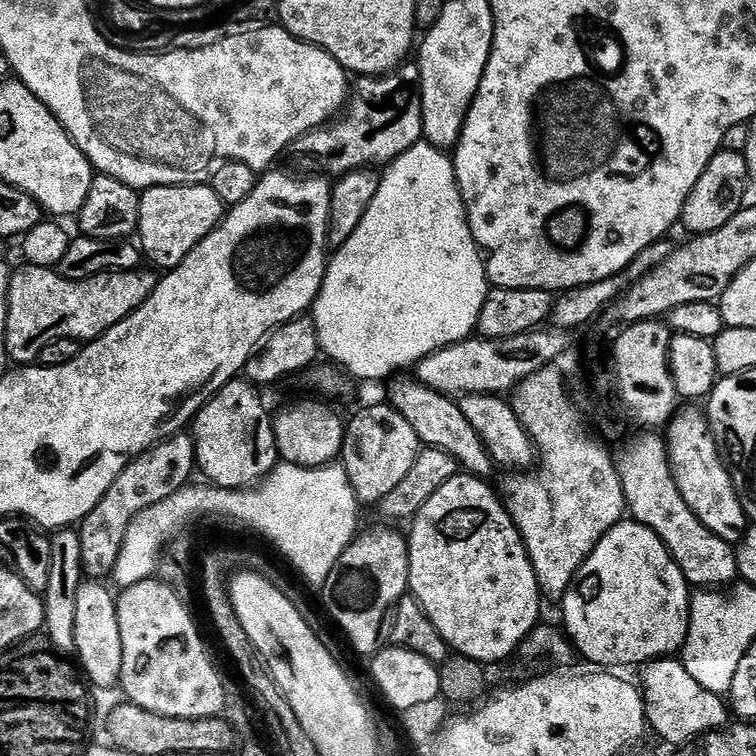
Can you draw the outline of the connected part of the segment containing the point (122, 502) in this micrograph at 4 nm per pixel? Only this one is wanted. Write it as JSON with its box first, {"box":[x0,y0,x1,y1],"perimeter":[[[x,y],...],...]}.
{"box":[78,430,196,577],"perimeter":[[[184,430],[155,444],[147,452],[130,461],[126,470],[118,474],[114,486],[106,490],[102,502],[98,502],[98,506],[94,506],[94,510],[90,510],[90,514],[86,514],[86,518],[78,525],[85,577],[111,577],[132,519],[142,510],[160,504],[180,491],[191,481],[188,479],[191,478],[192,472],[196,471],[196,442]]]}

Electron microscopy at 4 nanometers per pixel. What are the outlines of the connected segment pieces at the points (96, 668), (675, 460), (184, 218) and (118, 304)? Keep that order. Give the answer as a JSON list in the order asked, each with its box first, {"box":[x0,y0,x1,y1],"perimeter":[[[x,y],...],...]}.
[{"box":[74,582,122,689],"perimeter":[[[84,582],[78,590],[78,614],[74,617],[75,655],[80,656],[79,667],[89,681],[92,679],[100,688],[115,689],[122,670],[122,634],[118,630],[117,597],[113,589],[104,584],[107,583]]]},{"box":[666,411,750,546],"perimeter":[[[677,411],[666,432],[668,461],[674,474],[674,482],[678,482],[682,498],[686,498],[686,506],[690,506],[697,518],[710,531],[718,534],[722,542],[733,546],[739,544],[741,538],[748,533],[750,521],[738,502],[738,494],[724,461],[720,459],[705,413]]]},{"box":[138,184,226,270],"perimeter":[[[163,184],[160,188],[145,188],[140,192],[140,226],[138,229],[139,247],[143,255],[148,256],[160,270],[177,268],[194,250],[214,231],[226,215],[226,206],[218,194],[208,184]]]},{"box":[6,263,157,366],"perimeter":[[[25,263],[24,268],[17,267],[12,273],[10,282],[10,314],[8,315],[8,329],[6,330],[6,350],[8,359],[16,366],[32,366],[39,361],[42,350],[50,346],[55,340],[79,340],[87,342],[97,340],[106,330],[118,326],[156,288],[157,273],[133,270],[131,272],[103,272],[85,280],[67,280],[60,276],[59,271],[42,266]]]}]

